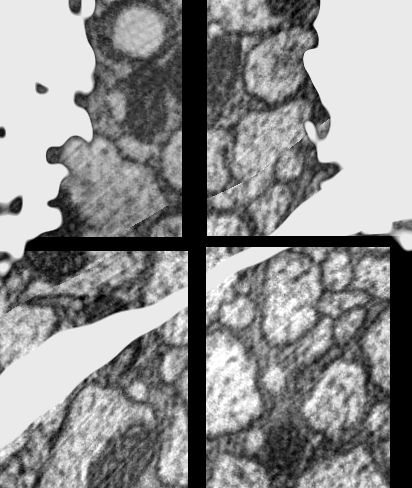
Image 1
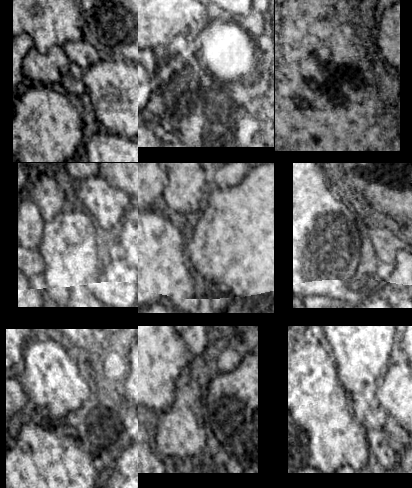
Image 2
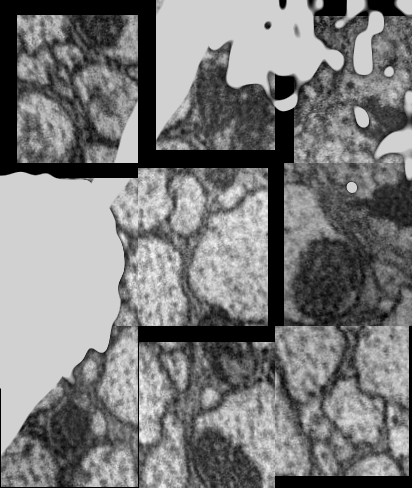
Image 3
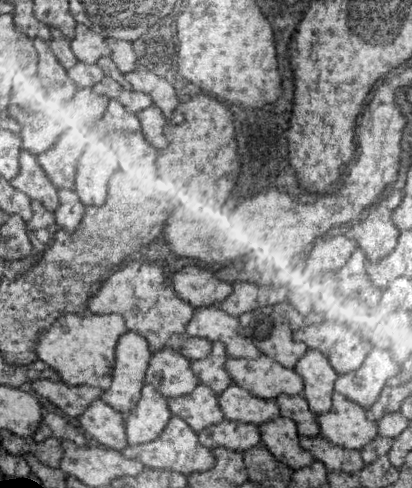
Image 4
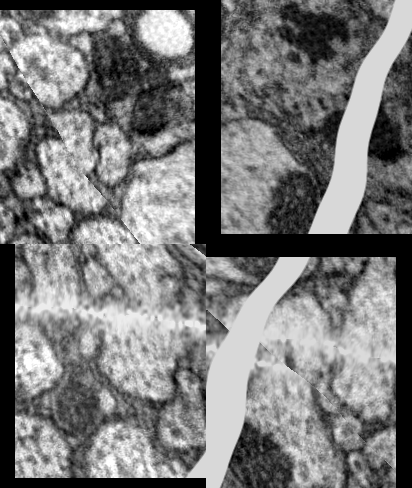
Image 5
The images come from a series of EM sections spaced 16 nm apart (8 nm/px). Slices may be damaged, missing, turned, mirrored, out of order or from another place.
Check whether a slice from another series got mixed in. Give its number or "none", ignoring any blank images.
4

